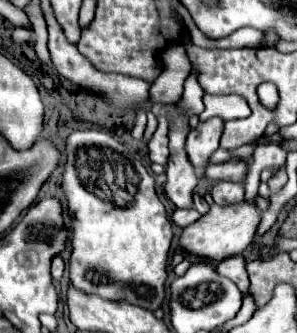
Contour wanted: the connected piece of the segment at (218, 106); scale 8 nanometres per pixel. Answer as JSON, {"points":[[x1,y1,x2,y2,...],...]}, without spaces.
{"points":[[205,94,203,104,205,104,205,110,199,114,199,122,207,122,215,116,223,120,233,120,233,118,245,118,251,114,247,100,237,94,231,94,231,96]]}

